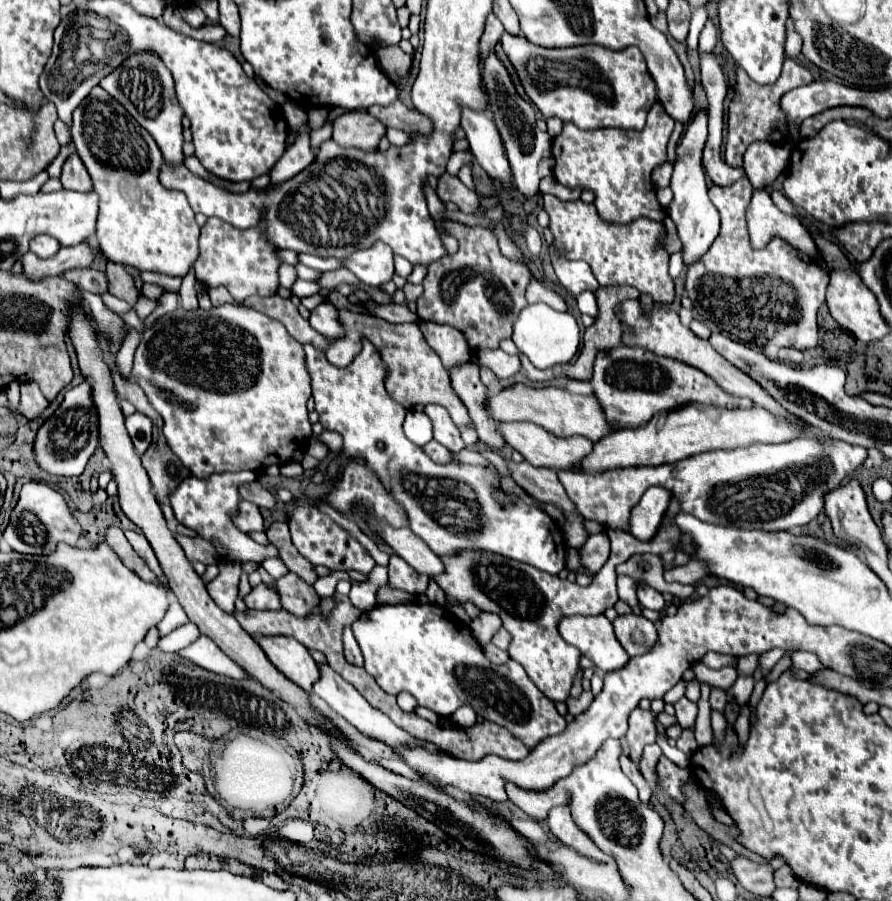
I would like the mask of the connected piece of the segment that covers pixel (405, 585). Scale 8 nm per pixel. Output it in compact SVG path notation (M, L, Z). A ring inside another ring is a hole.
M396 554L390 556L390 588L404 590L412 596L420 596L426 592L428 580L430 578L426 574L418 574L406 560L398 558Z

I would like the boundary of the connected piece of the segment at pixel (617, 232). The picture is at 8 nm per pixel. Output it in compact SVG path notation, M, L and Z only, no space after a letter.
M542 194L542 204L550 216L550 232L558 254L568 260L586 260L602 286L628 284L652 296L656 304L670 304L674 300L674 282L668 276L668 252L662 244L666 236L662 222L636 218L626 226L610 226L610 222L598 218L594 204L582 200L562 202L552 194Z

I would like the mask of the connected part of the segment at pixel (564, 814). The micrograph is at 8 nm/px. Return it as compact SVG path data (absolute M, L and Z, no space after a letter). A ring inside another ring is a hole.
M558 806L558 808L550 810L548 826L560 842L574 848L578 854L582 854L590 860L596 860L596 862L612 862L612 858L608 854L600 852L598 846L582 830L578 830L578 826L572 822L570 810L566 806Z

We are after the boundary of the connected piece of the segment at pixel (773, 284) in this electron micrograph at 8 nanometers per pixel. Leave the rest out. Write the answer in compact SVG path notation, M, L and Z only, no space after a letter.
M748 178L736 180L732 186L710 186L708 196L712 204L718 208L722 218L722 228L710 250L688 268L686 274L686 290L690 300L694 302L696 312L700 314L702 322L710 328L714 326L728 338L742 342L746 346L764 348L766 344L774 344L778 348L796 348L796 350L810 350L818 344L818 308L824 302L826 286L828 286L828 272L824 272L814 260L802 258L798 250L786 244L780 238L774 238L764 250L752 250L748 242L746 230L746 208L748 208L748 192L752 186Z

